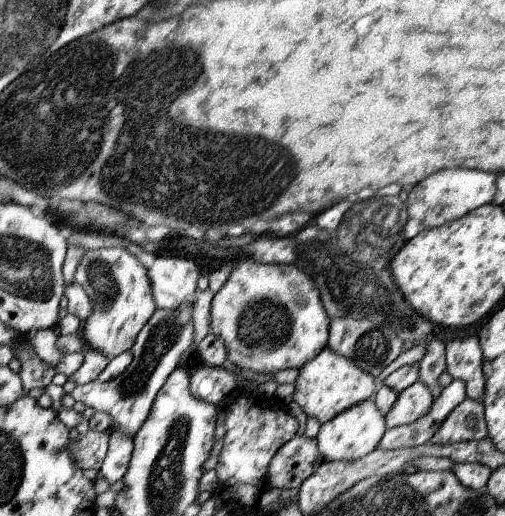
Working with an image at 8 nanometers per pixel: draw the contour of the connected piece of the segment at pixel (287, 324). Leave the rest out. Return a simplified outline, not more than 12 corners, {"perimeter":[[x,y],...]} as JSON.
{"perimeter":[[239,260],[210,333],[241,371],[301,368],[331,319],[294,264]]}

